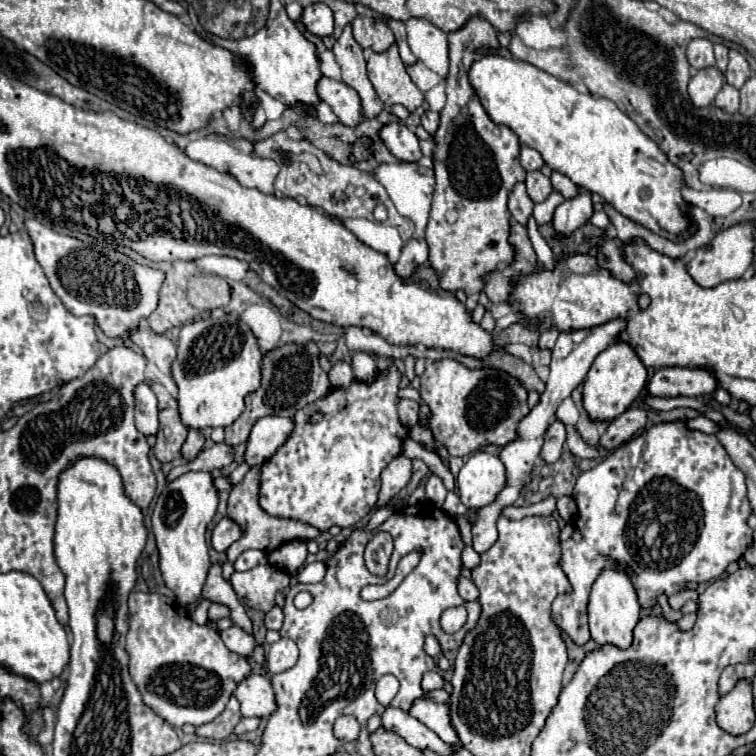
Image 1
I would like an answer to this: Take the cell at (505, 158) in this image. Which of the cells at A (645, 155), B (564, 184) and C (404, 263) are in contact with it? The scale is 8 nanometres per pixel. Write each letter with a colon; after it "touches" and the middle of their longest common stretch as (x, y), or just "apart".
A: touches (481, 102)
B: apart
C: touches (428, 249)

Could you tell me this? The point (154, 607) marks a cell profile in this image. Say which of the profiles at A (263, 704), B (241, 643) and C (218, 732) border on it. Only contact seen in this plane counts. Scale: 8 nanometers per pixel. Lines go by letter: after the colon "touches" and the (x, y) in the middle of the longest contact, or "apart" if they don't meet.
A: touches (241, 680)
B: touches (229, 648)
C: touches (218, 715)

